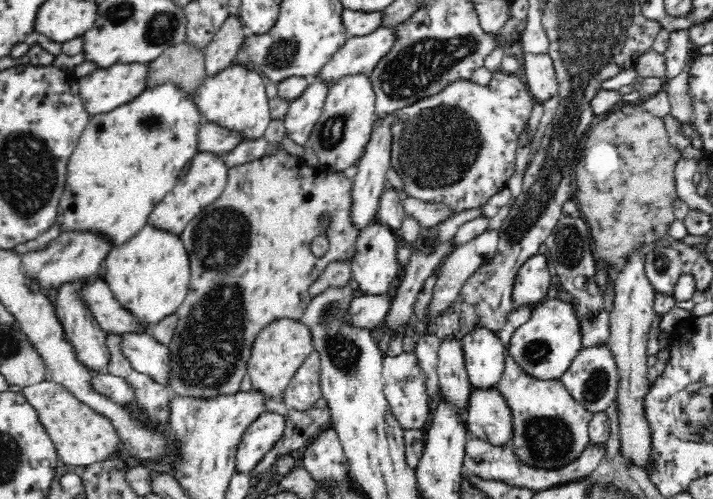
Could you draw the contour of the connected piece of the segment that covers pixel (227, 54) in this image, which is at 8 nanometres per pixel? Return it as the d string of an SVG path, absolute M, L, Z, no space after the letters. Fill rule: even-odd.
M230 15L214 33L213 39L205 50L206 74L213 75L229 66L237 58L238 51L245 44L247 29L238 16Z

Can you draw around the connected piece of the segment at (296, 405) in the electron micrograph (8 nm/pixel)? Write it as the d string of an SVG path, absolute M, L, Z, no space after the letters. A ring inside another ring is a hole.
M316 351L298 367L289 385L282 391L283 403L291 410L308 410L321 397L320 359Z

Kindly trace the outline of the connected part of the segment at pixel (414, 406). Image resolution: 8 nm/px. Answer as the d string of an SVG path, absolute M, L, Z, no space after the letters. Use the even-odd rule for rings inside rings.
M415 352L398 353L396 356L385 355L383 374L385 378L384 394L391 406L395 419L404 429L425 431L431 418L430 395L428 395L428 376L420 367L418 355Z

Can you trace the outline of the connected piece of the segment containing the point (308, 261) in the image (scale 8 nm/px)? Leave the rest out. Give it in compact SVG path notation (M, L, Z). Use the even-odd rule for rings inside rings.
M285 150L276 152L274 156L264 156L229 167L229 179L224 192L190 220L181 232L182 241L190 253L192 274L188 294L176 310L178 313L176 332L168 344L170 359L172 359L169 388L173 393L207 397L216 396L218 393L233 393L240 389L243 376L247 373L247 362L251 355L252 343L258 332L278 317L292 317L292 319L300 321L303 310L311 299L307 291L308 287L314 284L319 276L322 276L322 272L328 268L328 264L333 264L336 260L353 260L354 244L359 233L353 221L353 206L353 179L348 178L344 171L334 171L329 166L320 164L317 167L307 166L302 157L290 155ZM322 234L328 239L329 248L324 256L314 256L310 243Z

